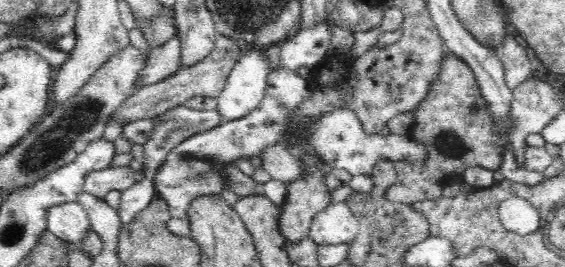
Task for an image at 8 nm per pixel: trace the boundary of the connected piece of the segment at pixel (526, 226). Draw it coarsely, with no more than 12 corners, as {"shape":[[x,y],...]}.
{"shape":[[506,203],[499,217],[506,229],[526,235],[543,227],[532,205]]}

